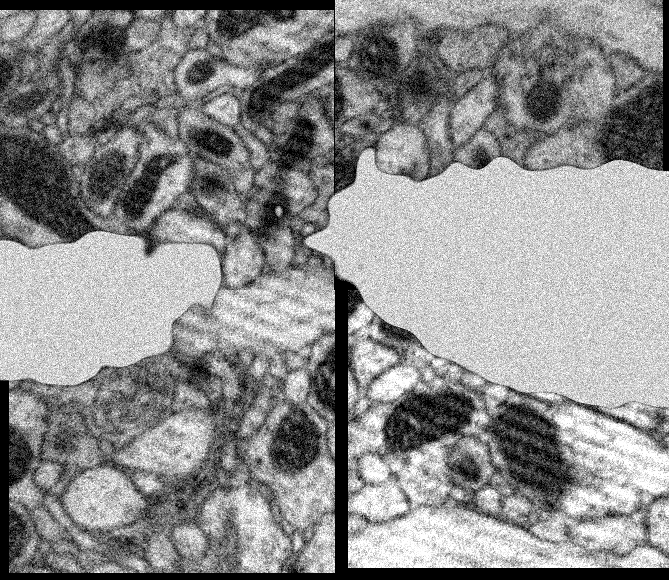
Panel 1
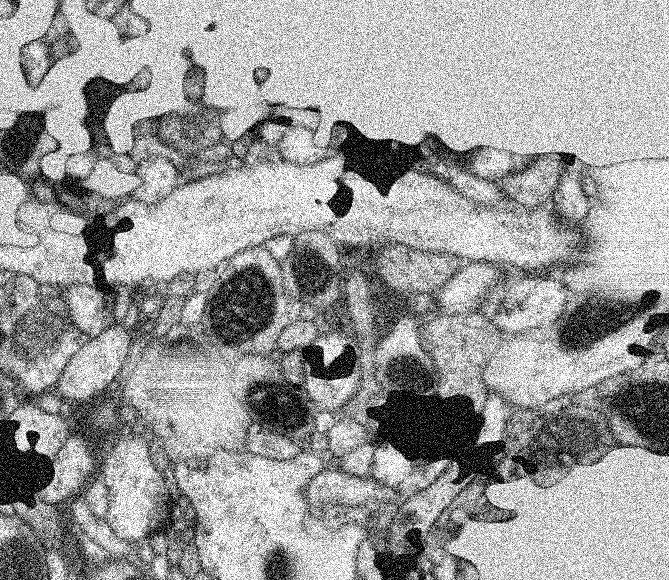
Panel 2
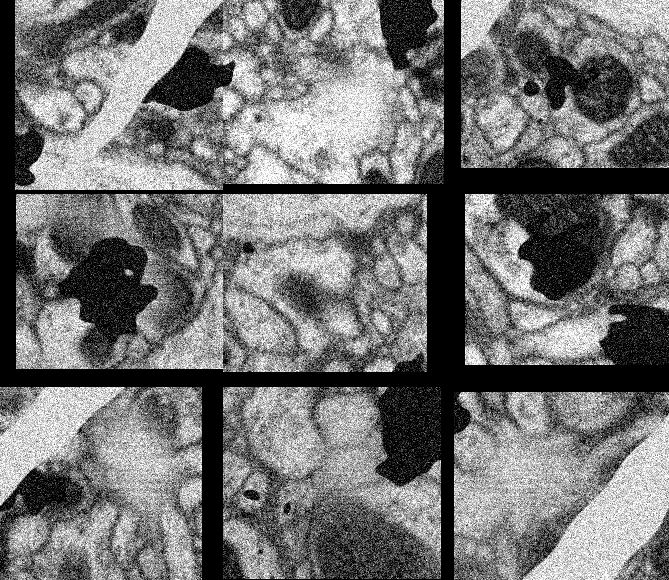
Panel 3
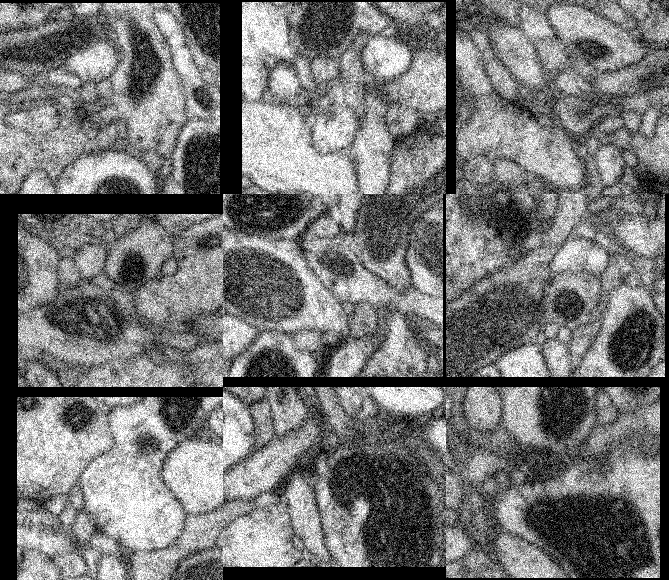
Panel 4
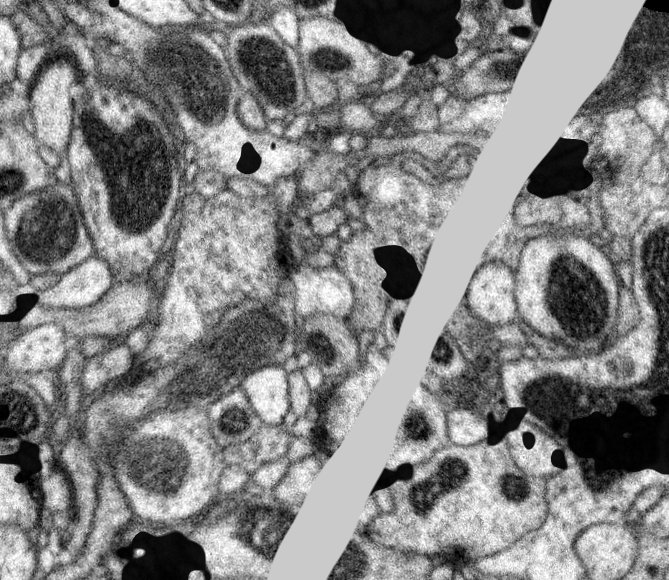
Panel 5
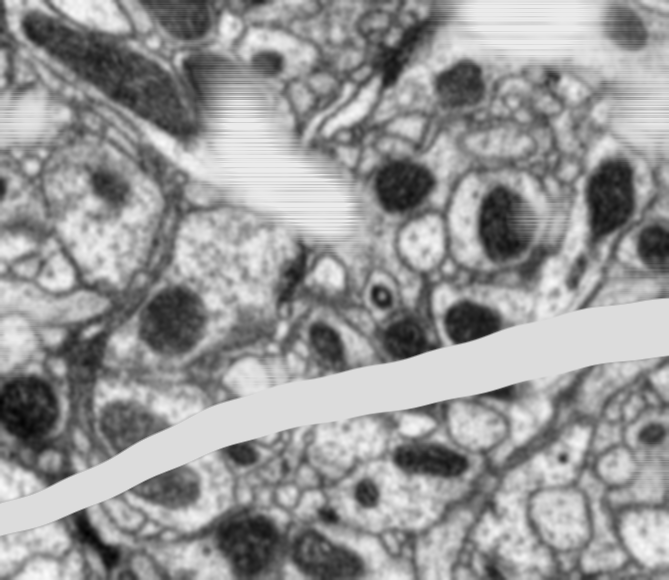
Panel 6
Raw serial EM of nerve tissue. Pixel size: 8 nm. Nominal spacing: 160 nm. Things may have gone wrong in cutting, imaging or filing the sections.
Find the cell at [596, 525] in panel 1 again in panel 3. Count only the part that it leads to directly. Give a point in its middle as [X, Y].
[494, 302]

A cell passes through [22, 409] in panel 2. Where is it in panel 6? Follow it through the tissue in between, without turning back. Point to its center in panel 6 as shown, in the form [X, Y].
[561, 517]

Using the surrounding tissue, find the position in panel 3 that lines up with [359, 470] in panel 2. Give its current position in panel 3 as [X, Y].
[237, 45]

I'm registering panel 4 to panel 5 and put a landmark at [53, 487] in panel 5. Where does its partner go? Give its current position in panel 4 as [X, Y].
[339, 268]

